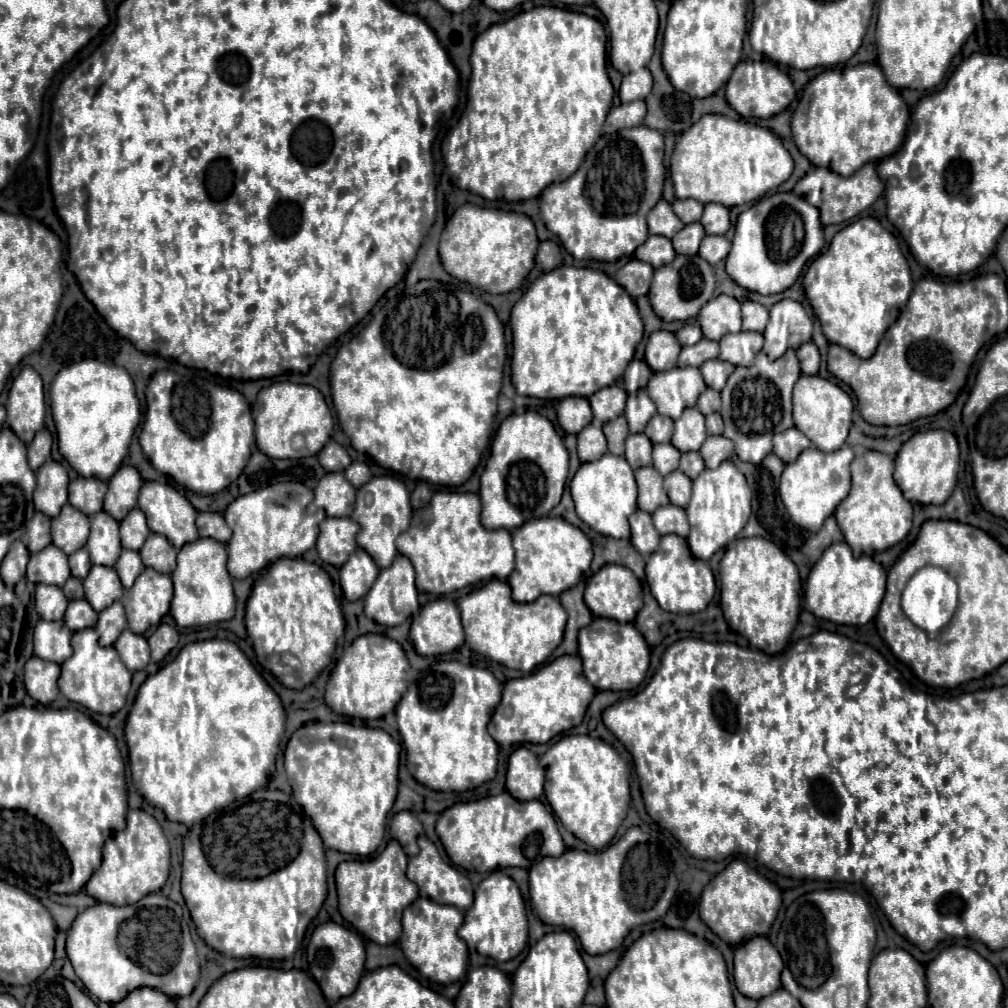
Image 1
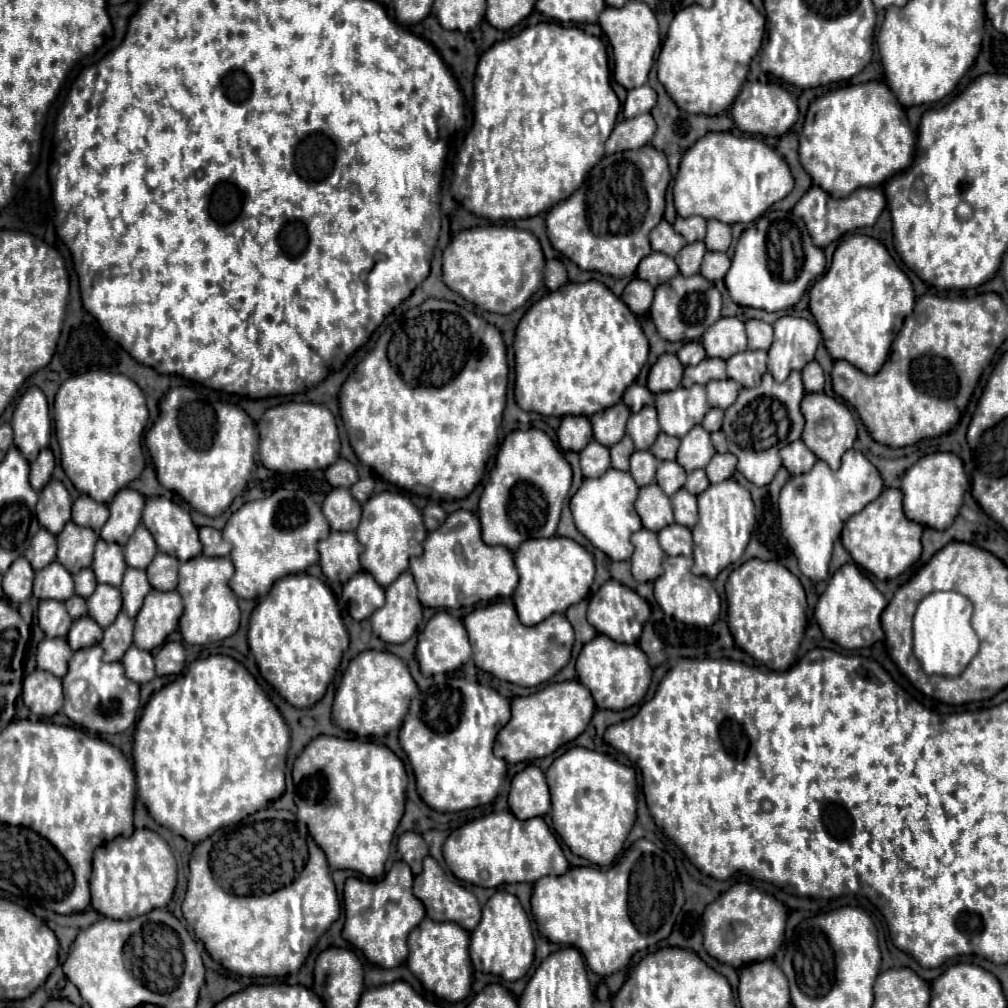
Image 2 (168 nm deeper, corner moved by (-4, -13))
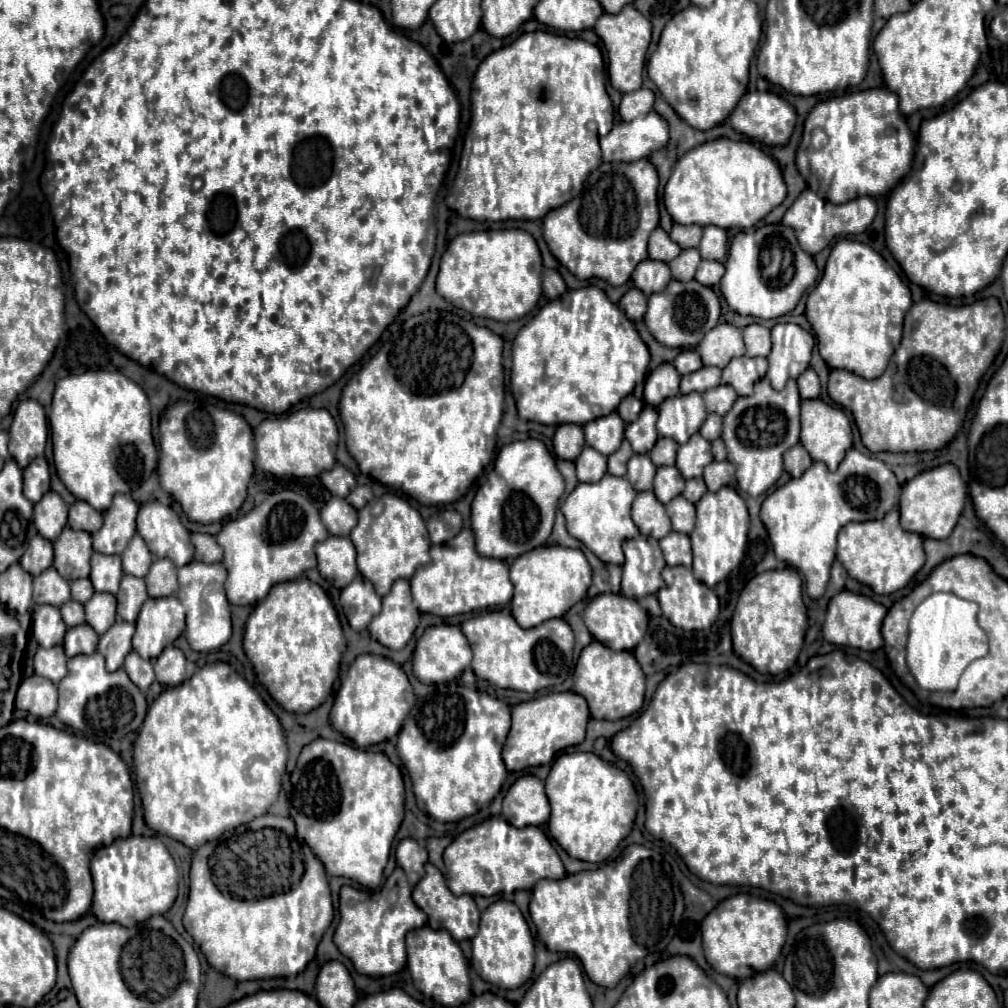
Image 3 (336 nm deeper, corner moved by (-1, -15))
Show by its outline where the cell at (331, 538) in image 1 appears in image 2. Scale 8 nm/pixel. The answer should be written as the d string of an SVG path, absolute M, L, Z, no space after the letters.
M332 531L328 539L318 543L320 553L320 567L328 581L346 583L352 573L358 573L360 567L360 553L362 545L354 533L336 533Z

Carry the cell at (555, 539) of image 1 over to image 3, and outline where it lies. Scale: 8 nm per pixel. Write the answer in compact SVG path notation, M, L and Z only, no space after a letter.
M561 545L537 547L511 563L511 583L515 595L511 611L517 623L525 629L541 625L545 619L563 617L575 603L587 597L591 585L591 567L581 549L569 549Z

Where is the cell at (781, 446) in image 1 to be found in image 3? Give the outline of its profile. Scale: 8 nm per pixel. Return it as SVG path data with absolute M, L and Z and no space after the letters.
M795 445L789 451L785 451L785 471L791 477L801 477L809 465L813 463L813 459L809 457L809 453L805 451L803 445Z

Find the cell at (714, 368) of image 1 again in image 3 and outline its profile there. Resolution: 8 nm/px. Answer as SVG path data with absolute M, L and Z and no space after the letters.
M719 385L719 387L713 387L713 391L705 391L703 399L705 399L705 407L709 413L725 415L733 407L737 393L729 385Z

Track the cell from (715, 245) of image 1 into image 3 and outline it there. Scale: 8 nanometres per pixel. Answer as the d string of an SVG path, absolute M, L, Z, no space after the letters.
M701 261L699 267L697 267L697 273L695 273L695 279L705 287L713 287L721 281L723 273L725 273L723 263L719 263L719 261Z

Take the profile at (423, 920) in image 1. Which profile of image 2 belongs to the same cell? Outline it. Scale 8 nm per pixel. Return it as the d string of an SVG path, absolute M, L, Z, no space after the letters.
M426 917L408 935L408 949L410 949L408 967L418 977L418 981L440 999L452 1003L462 1001L470 995L470 985L472 985L472 961L468 955L468 943L470 935L458 923L452 921L438 923Z

